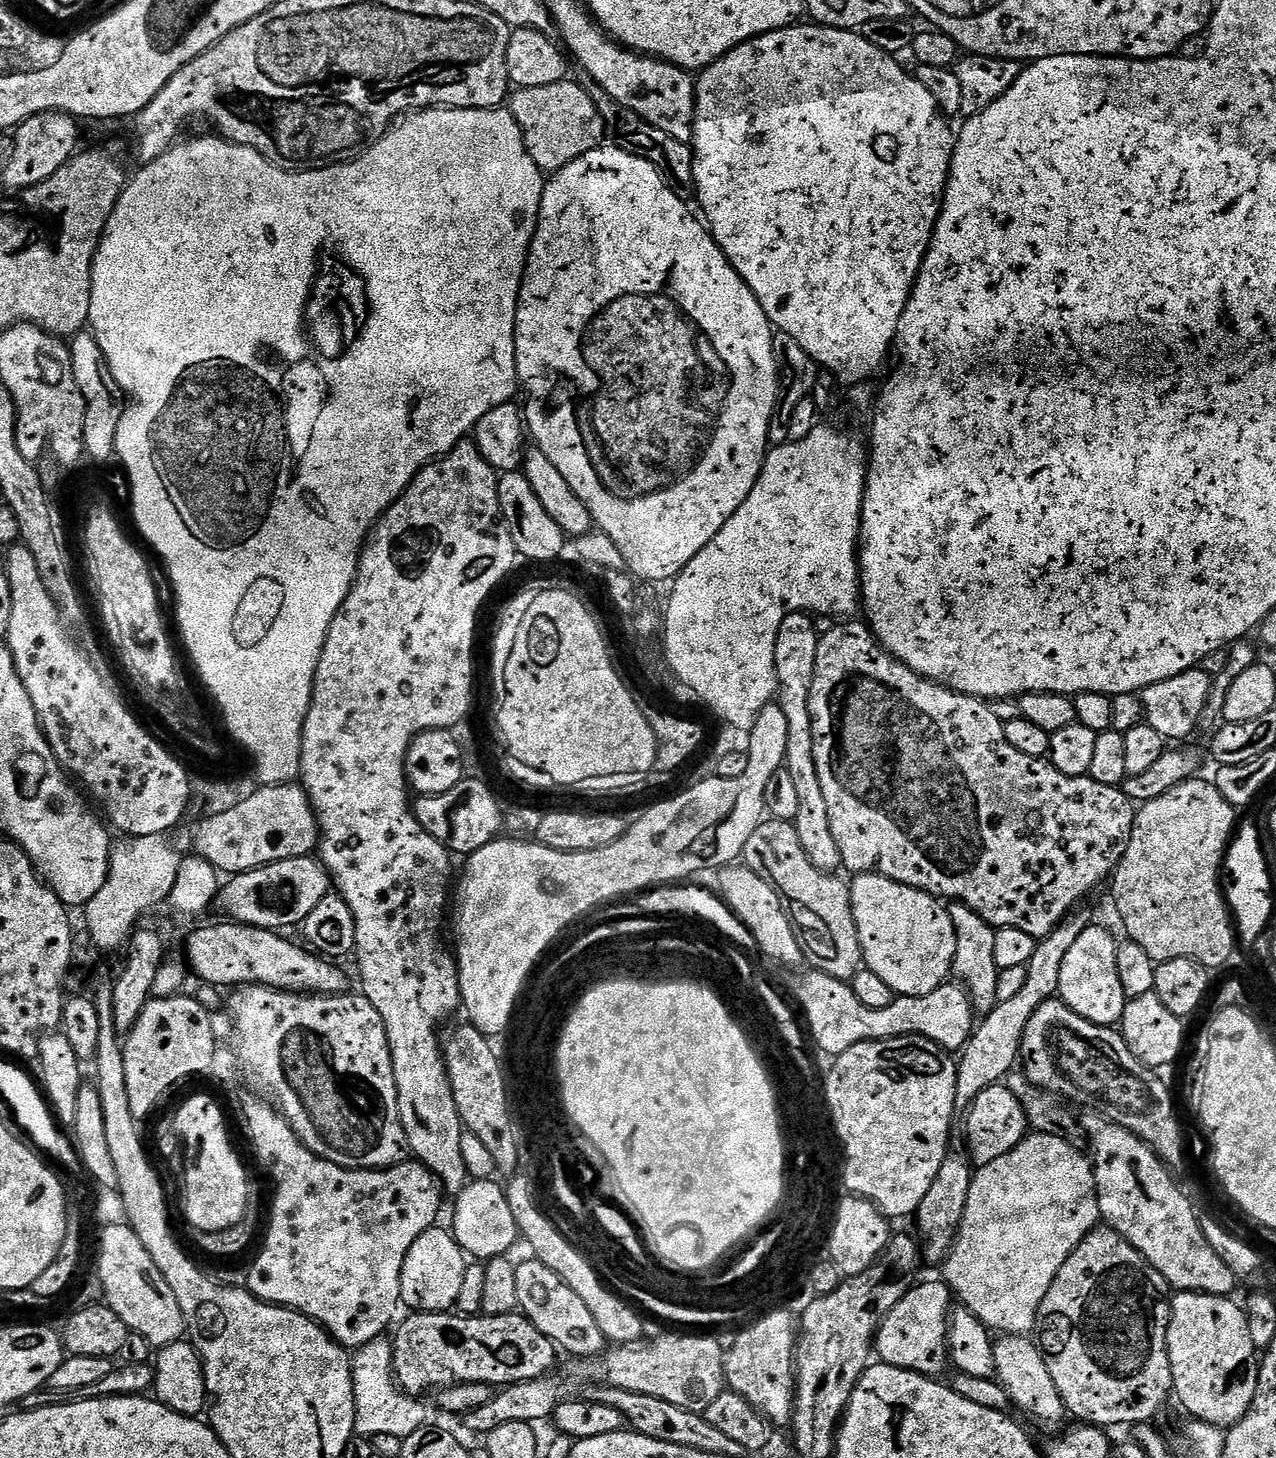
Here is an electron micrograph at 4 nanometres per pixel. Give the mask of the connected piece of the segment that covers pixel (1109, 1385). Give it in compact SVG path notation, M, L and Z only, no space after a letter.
M1098 1226L1094 1231L1089 1232L1088 1237L1076 1247L1074 1254L1070 1254L1070 1258L1062 1262L1062 1270L1058 1270L1050 1290L1046 1290L1046 1298L1042 1298L1042 1306L1036 1315L1034 1336L1045 1358L1050 1377L1053 1378L1058 1394L1061 1395L1064 1407L1072 1416L1076 1415L1080 1419L1077 1421L1088 1426L1099 1426L1101 1429L1109 1430L1108 1428L1116 1428L1119 1424L1129 1424L1129 1426L1147 1424L1155 1421L1155 1416L1163 1410L1168 1396L1170 1400L1174 1392L1172 1367L1168 1357L1168 1319L1172 1316L1169 1292L1170 1289L1165 1284L1162 1274L1158 1274L1158 1270L1154 1270L1154 1266L1150 1266L1146 1258L1142 1258L1142 1254L1134 1250L1130 1242L1126 1242L1113 1228L1107 1226Z

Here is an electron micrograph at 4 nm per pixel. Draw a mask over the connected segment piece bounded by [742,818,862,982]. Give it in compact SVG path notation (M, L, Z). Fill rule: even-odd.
M765 819L750 834L742 857L743 867L749 868L767 880L784 905L788 919L796 930L796 941L809 969L830 974L848 982L862 968L858 930L854 926L849 885L839 880L839 875L818 870L802 850L798 842L795 823L787 820Z

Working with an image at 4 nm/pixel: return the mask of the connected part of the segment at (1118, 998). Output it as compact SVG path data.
M1089 926L1082 930L1078 942L1074 942L1074 946L1070 946L1067 951L1066 958L1062 958L1058 996L1070 1010L1074 1010L1074 1014L1095 1024L1116 1026L1119 1025L1129 1001L1122 990L1122 982L1118 979L1118 940L1106 929L1096 927Z

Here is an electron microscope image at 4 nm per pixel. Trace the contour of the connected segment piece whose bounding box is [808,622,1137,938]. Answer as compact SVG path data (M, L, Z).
M840 622L837 628L832 628L828 633L820 636L820 645L818 646L818 654L814 662L814 678L812 679L812 689L810 690L810 698L808 705L810 706L810 718L812 719L812 757L814 758L814 766L818 774L818 786L822 788L822 798L826 800L826 814L828 815L830 834L834 836L834 842L838 844L838 854L840 855L840 863L846 869L849 868L852 874L879 874L890 878L894 882L898 882L902 886L910 886L917 888L923 892L930 893L931 896L939 898L944 902L962 903L976 912L994 929L997 928L1013 928L1014 930L1023 930L1026 934L1043 938L1049 936L1061 922L1077 907L1079 900L1084 900L1100 883L1107 881L1112 873L1116 871L1116 867L1120 865L1120 860L1126 854L1126 846L1132 837L1132 823L1136 821L1137 809L1133 807L1128 799L1128 795L1120 788L1111 788L1110 786L1102 786L1102 782L1094 782L1087 776L1067 776L1062 774L1047 759L1031 756L1030 754L1022 754L1018 750L1014 750L1014 746L1010 746L1010 742L1006 742L1004 737L1004 724L994 713L991 712L989 705L985 701L977 700L974 696L966 696L962 692L951 692L948 688L941 687L940 684L933 683L932 680L926 680L924 677L917 675L916 672L906 667L900 660L895 660L888 652L880 647L879 643L874 639L871 631L863 623L848 624L852 622Z

